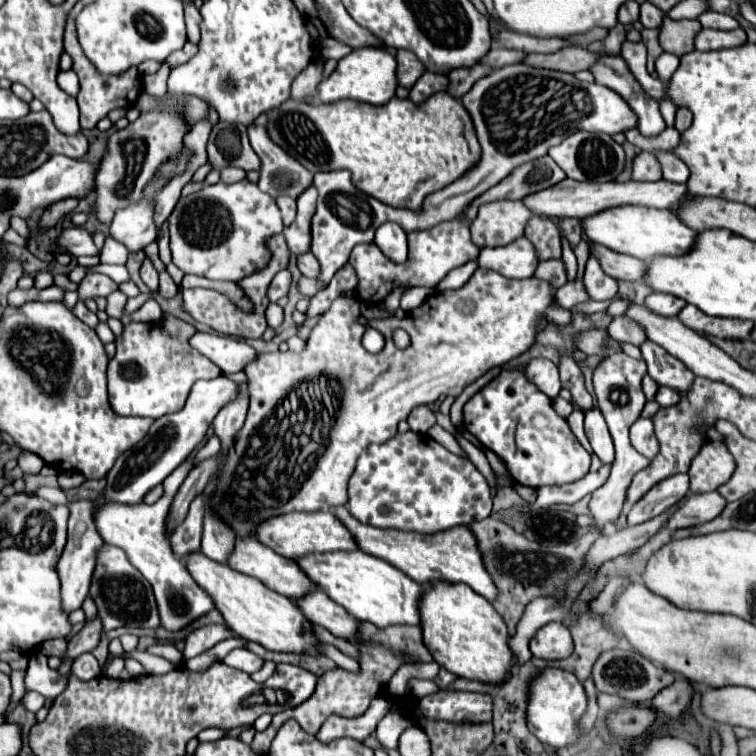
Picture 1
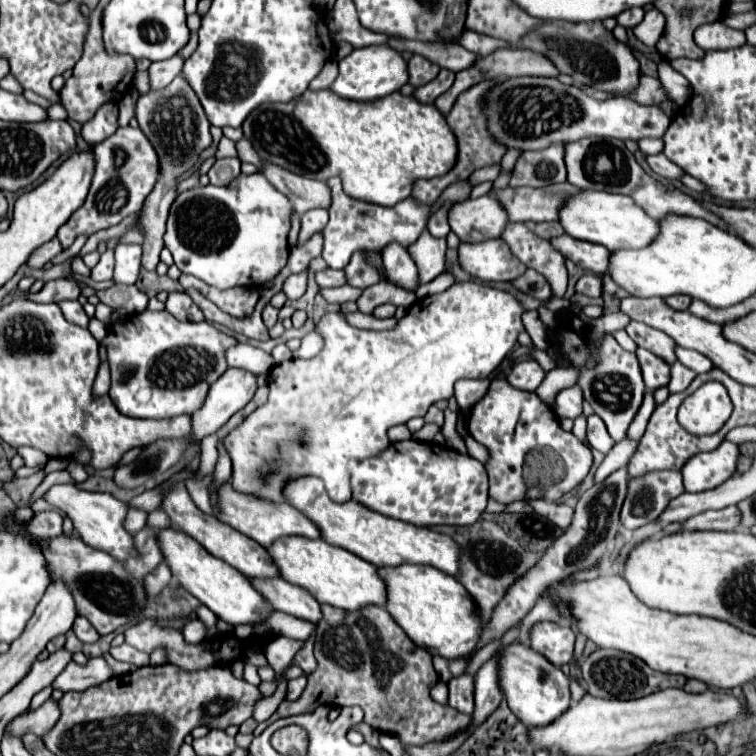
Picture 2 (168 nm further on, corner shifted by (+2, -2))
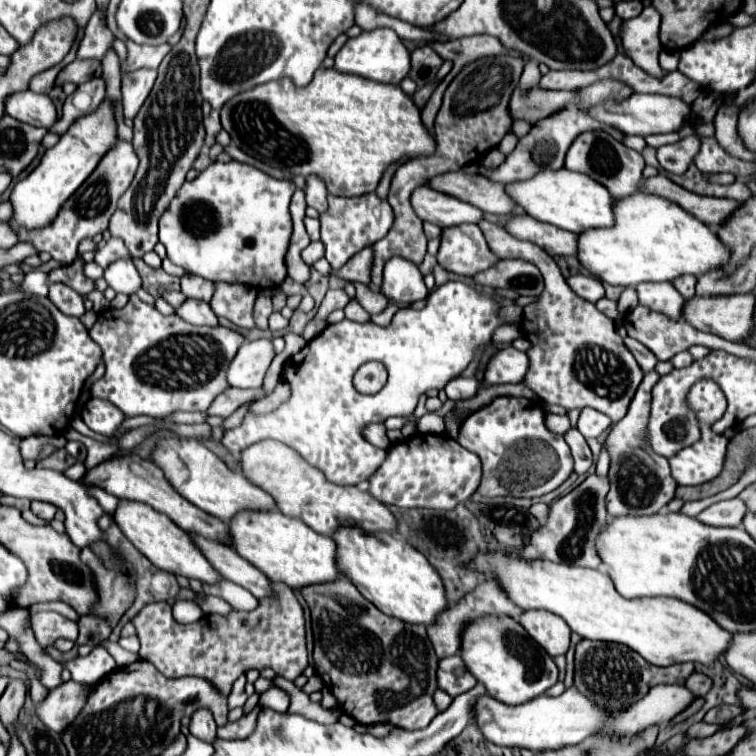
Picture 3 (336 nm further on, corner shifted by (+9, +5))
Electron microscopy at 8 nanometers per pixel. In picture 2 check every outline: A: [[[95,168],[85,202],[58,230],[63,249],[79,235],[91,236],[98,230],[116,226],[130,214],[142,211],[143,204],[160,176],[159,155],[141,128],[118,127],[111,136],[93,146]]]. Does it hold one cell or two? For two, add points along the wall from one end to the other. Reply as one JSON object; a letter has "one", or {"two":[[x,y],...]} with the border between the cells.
{"A":"one"}

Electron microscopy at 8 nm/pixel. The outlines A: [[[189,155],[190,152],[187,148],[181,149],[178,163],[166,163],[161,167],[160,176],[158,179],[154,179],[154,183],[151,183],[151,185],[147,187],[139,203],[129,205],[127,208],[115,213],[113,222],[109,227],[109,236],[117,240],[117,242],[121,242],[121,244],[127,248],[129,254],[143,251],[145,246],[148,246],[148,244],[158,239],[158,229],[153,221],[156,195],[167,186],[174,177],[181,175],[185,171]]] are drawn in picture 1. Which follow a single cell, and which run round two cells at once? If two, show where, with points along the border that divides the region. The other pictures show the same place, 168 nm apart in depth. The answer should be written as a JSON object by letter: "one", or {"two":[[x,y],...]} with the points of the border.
{"A":"one"}

